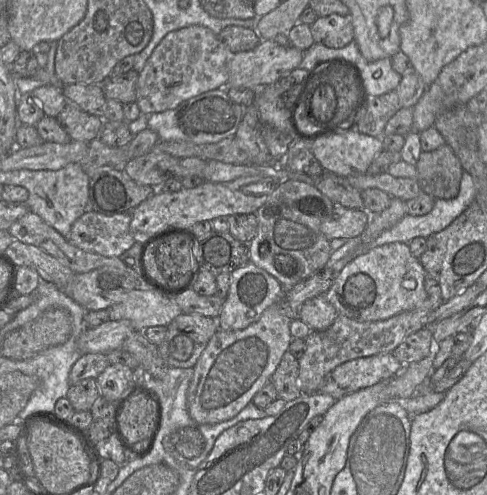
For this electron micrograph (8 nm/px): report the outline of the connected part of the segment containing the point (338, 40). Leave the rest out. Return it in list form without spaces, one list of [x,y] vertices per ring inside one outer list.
[[[350,14],[318,17],[310,28],[314,43],[329,48],[343,48],[354,40],[354,28]]]

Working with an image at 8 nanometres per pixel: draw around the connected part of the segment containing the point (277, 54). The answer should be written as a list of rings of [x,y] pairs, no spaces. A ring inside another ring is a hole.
[[[261,40],[254,49],[232,55],[226,87],[258,90],[276,85],[283,76],[300,66],[303,52],[292,45],[285,47],[273,40]]]

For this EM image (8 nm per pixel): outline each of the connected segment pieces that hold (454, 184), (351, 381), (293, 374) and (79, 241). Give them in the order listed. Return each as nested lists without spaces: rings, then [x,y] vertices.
[[[450,146],[422,151],[415,167],[422,192],[435,200],[453,199],[458,195],[464,169]]]
[[[393,353],[356,358],[331,371],[316,393],[329,394],[338,400],[345,395],[390,379],[402,368],[403,364]]]
[[[287,350],[270,381],[274,385],[278,397],[286,402],[292,401],[302,394],[297,384],[298,372],[298,360]]]
[[[87,210],[72,225],[68,241],[86,252],[100,254],[107,257],[120,257],[125,251],[130,249],[136,242],[135,236],[130,231],[132,211],[111,216]]]

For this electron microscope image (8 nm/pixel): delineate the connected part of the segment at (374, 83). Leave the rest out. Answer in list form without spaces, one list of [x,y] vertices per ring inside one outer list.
[[[391,58],[360,64],[362,77],[369,96],[380,96],[395,90],[402,75],[392,67]]]

